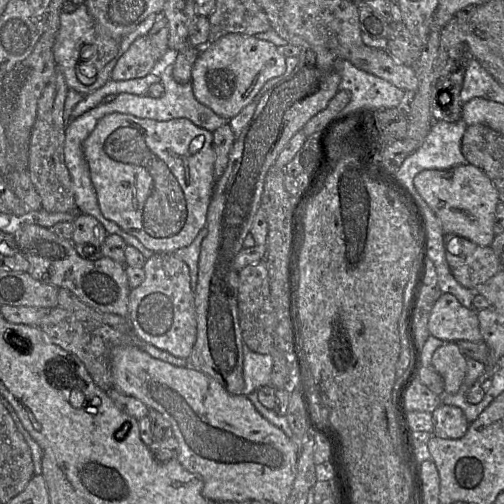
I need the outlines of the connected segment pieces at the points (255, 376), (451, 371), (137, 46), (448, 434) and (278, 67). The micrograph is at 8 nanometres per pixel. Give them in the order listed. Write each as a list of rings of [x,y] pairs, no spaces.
[[[243,347],[243,394],[248,396],[260,387],[271,385],[271,373],[274,360],[271,354],[259,354]]]
[[[444,342],[433,353],[431,365],[444,379],[444,392],[455,394],[466,373],[466,356],[455,342]]]
[[[148,35],[141,36],[118,58],[111,79],[125,81],[142,78],[156,72],[157,68],[158,63],[153,56]]]
[[[441,404],[433,412],[434,435],[441,438],[462,438],[468,429],[468,422],[459,407]]]
[[[229,33],[199,48],[190,84],[197,101],[229,121],[249,105],[265,83],[286,72],[286,57],[275,44],[239,33]]]

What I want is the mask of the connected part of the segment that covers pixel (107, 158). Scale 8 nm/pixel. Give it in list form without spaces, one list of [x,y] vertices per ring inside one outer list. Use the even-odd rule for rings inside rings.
[[[111,113],[98,121],[82,146],[102,215],[137,238],[145,248],[155,254],[171,254],[190,245],[205,227],[215,185],[212,132],[183,118],[155,121]]]

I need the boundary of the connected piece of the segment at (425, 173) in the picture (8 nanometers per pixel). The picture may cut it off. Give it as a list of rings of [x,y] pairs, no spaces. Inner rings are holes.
[[[469,163],[451,170],[425,169],[414,177],[417,192],[437,217],[444,233],[461,236],[480,246],[490,246],[499,203],[498,190],[490,178]]]

